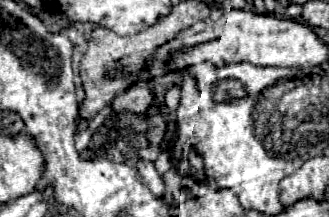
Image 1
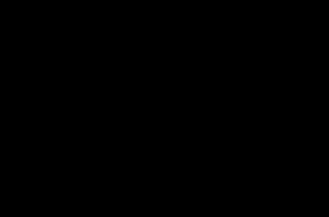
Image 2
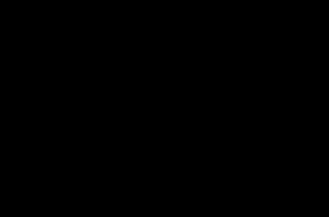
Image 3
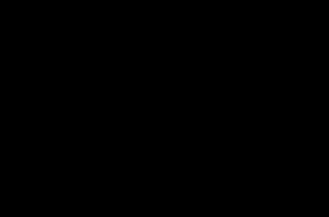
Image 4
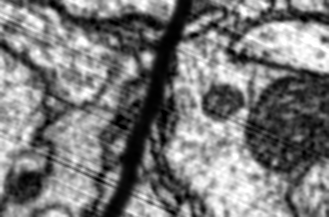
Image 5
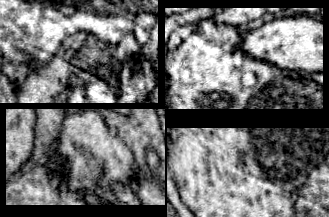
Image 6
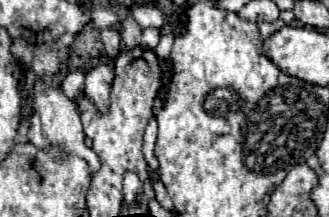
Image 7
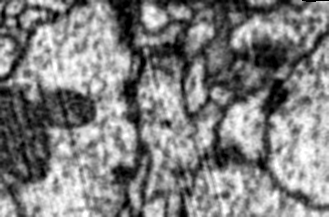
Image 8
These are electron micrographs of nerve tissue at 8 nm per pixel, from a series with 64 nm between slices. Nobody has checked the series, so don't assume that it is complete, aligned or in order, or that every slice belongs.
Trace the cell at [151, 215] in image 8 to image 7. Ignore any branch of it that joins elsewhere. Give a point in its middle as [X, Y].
[132, 187]

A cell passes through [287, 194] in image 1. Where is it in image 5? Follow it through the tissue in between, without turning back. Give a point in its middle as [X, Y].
[316, 198]

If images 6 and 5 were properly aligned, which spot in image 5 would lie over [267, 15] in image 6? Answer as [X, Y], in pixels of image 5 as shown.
[275, 13]

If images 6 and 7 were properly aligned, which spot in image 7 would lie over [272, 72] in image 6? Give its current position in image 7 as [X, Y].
[275, 77]

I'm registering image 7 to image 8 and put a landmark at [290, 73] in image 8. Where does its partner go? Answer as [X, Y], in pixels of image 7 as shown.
[11, 43]

